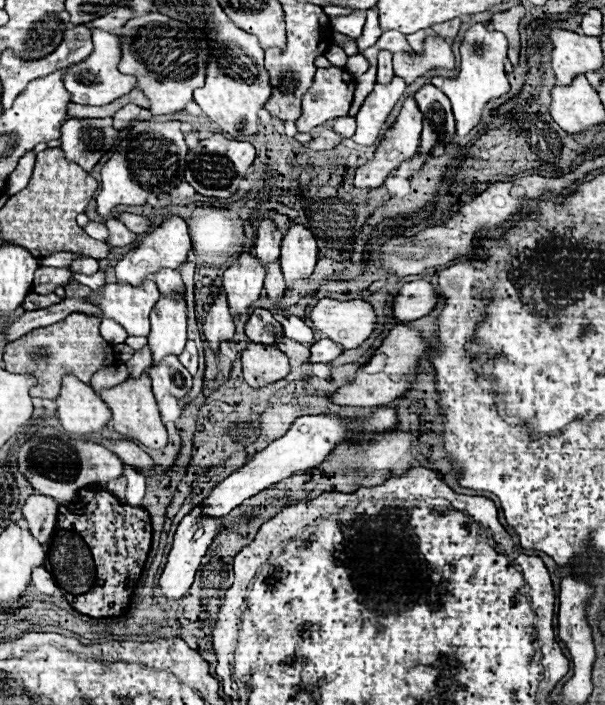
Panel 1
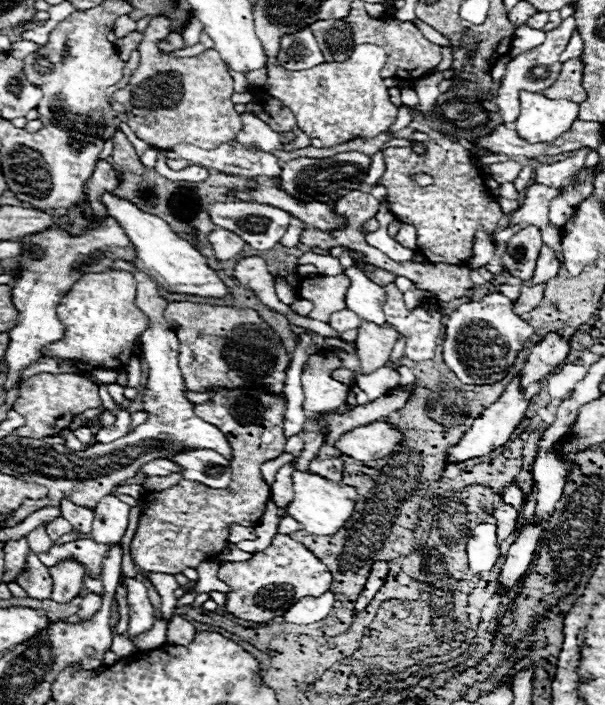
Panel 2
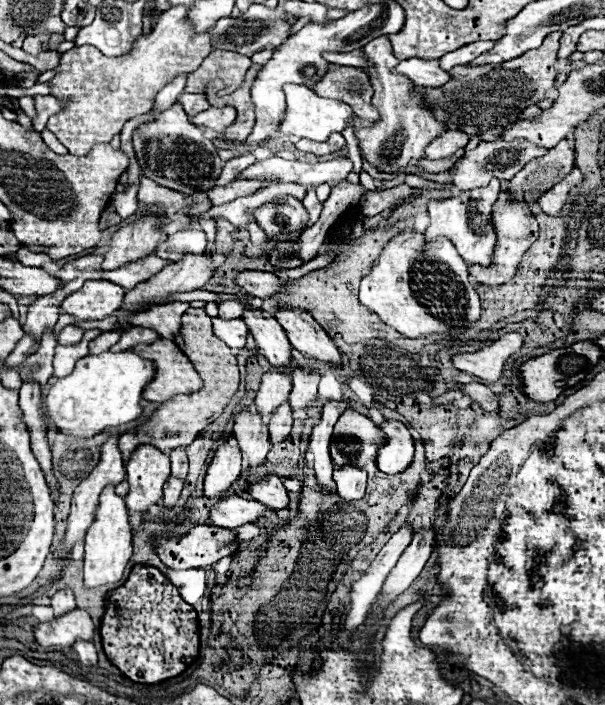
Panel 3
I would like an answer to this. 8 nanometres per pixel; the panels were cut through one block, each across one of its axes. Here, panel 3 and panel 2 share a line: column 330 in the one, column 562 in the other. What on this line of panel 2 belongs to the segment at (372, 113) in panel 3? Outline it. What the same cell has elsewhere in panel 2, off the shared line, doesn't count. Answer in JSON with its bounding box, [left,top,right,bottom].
[542,58,586,104]

